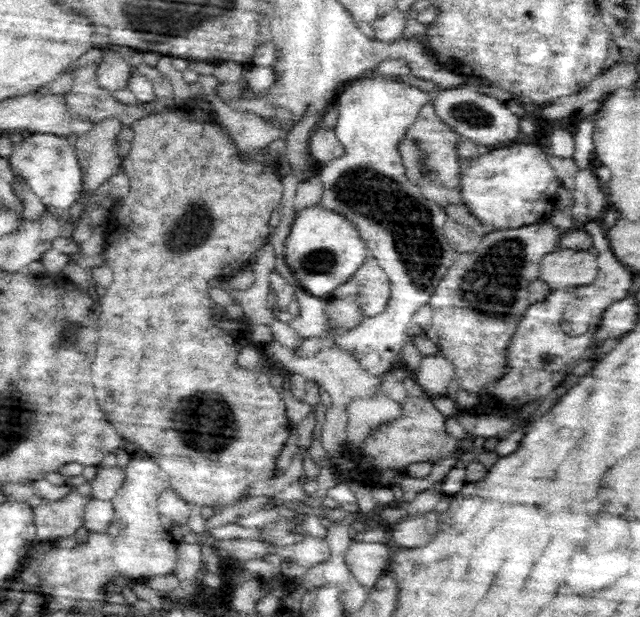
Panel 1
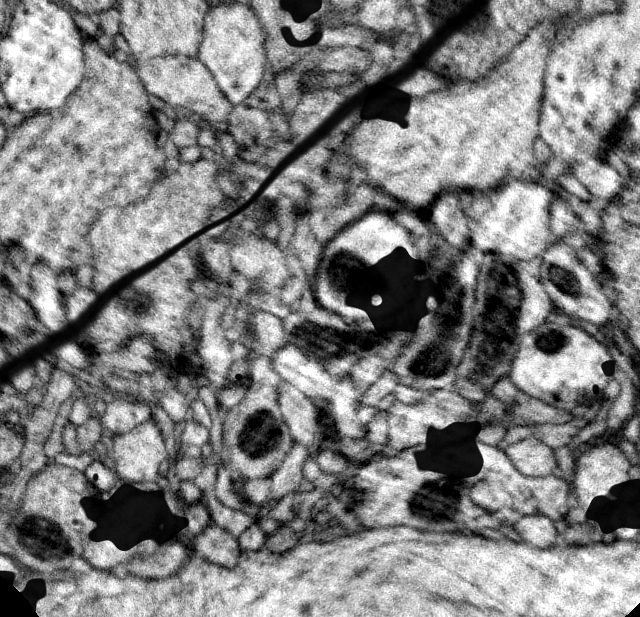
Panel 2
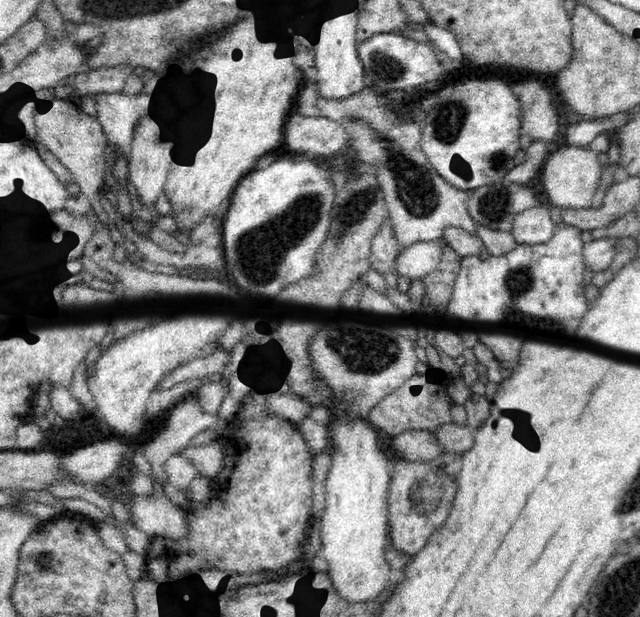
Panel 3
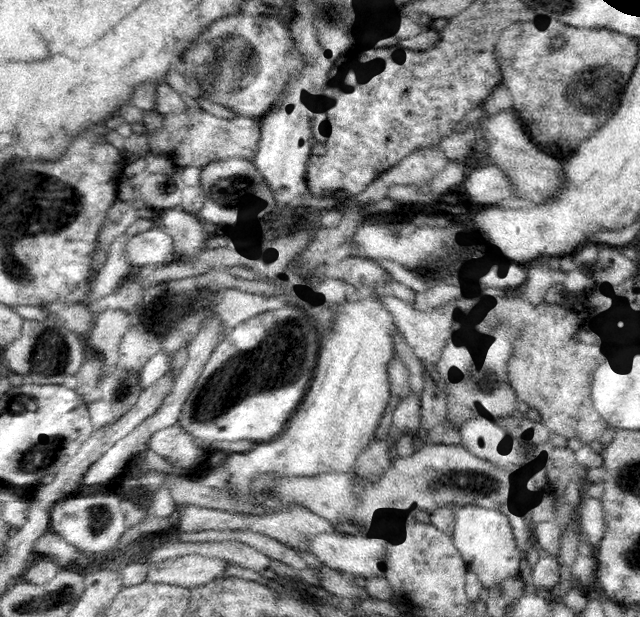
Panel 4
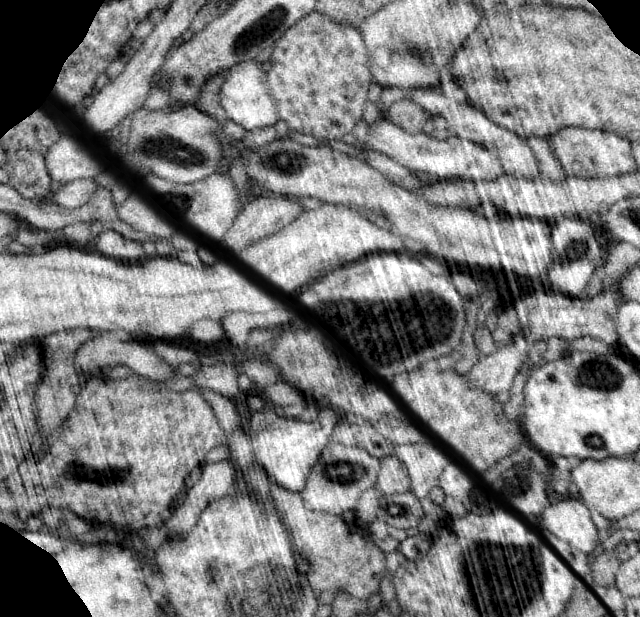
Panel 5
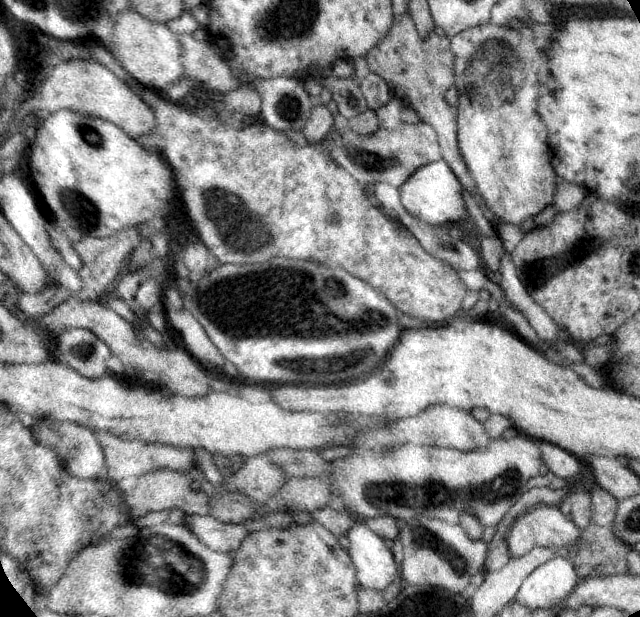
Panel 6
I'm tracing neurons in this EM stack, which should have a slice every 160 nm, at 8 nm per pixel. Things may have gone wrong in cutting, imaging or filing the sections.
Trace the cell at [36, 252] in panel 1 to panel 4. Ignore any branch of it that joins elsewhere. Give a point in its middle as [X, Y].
[441, 474]

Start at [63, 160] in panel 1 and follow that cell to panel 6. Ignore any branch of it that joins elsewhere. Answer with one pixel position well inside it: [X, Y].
[375, 559]

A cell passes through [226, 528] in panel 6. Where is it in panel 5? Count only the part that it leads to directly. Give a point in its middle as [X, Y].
[513, 154]

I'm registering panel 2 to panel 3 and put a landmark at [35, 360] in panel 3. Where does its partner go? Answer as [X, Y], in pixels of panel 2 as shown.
[40, 206]

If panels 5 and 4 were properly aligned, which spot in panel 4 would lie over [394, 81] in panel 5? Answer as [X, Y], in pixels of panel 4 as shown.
[361, 608]

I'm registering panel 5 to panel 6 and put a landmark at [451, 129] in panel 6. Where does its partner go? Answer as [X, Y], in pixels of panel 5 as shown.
[296, 533]

